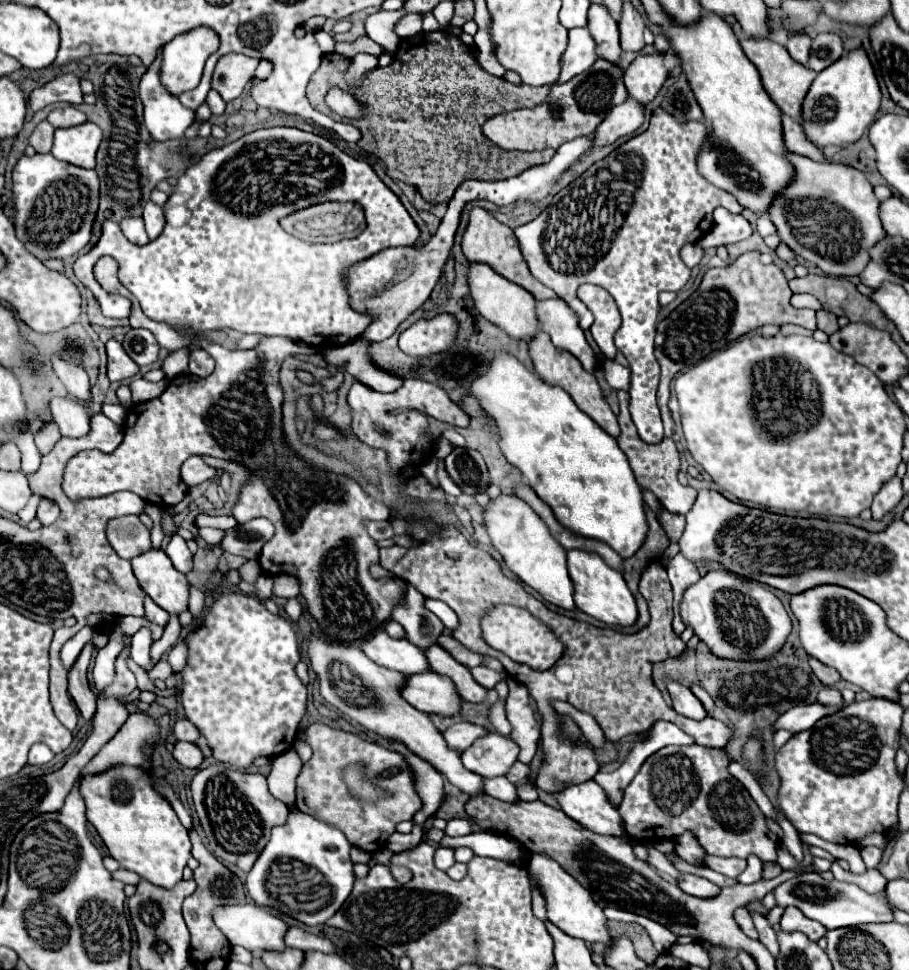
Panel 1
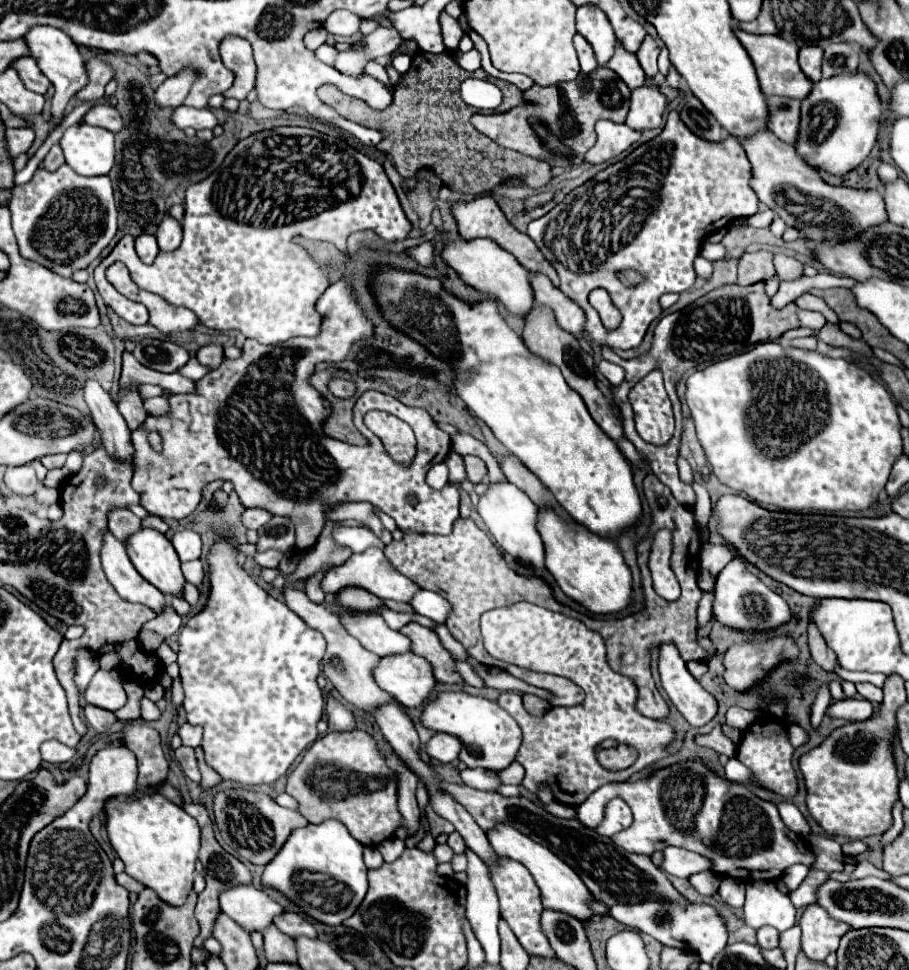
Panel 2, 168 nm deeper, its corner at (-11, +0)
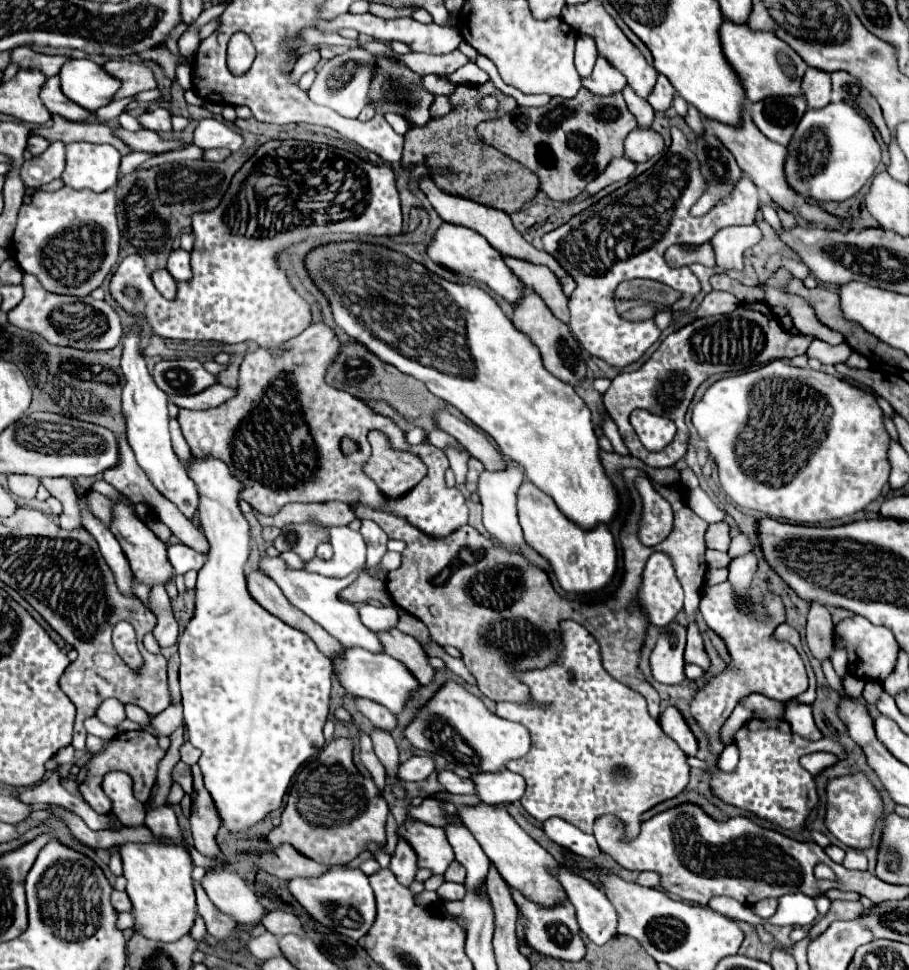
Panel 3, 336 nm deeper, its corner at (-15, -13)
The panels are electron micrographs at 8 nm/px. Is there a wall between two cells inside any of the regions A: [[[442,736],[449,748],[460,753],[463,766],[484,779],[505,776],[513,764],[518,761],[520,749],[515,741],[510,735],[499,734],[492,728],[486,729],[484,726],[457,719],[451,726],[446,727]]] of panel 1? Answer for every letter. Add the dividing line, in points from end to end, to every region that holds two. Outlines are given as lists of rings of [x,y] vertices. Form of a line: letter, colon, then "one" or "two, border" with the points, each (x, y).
A: two, border (488, 730), (473, 741), (459, 752)

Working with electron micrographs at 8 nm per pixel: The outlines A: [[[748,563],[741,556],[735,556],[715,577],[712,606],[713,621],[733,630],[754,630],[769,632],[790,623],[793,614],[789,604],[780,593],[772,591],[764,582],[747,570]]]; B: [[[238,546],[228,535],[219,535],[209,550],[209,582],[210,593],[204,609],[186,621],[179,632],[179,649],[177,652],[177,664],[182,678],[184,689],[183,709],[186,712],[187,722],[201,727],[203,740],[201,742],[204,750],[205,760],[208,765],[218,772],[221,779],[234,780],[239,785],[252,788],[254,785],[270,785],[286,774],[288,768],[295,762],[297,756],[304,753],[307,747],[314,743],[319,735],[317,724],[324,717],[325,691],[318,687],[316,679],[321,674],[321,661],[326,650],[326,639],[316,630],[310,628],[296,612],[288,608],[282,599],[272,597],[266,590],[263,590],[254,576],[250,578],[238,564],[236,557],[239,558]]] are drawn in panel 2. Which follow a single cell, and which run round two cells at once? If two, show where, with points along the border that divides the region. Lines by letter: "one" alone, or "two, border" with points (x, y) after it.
A: one
B: one

